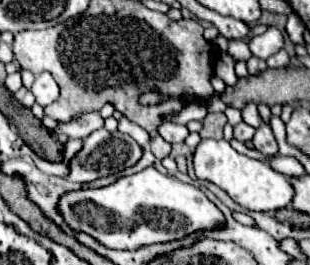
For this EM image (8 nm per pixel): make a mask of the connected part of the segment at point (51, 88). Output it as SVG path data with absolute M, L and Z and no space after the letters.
M50 73L36 75L36 81L34 81L34 85L32 85L30 91L34 93L36 103L42 105L42 107L46 107L52 101L56 101L56 97L60 93L60 89L58 89L58 85L56 85L56 81L54 81L54 77Z

